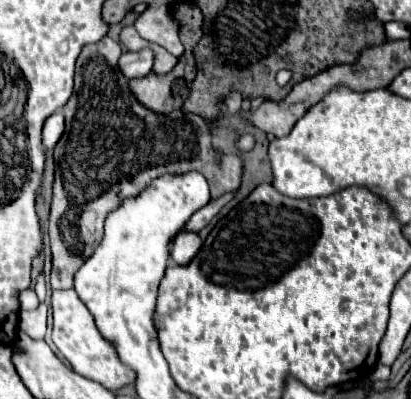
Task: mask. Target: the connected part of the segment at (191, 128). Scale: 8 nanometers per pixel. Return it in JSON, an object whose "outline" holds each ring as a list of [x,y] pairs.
{"outline":[[[107,36],[95,44],[87,44],[77,58],[75,90],[69,102],[63,106],[65,132],[53,150],[53,158],[57,158],[57,164],[49,214],[49,240],[53,256],[51,288],[73,288],[73,276],[77,268],[81,268],[81,264],[95,252],[97,244],[101,244],[103,222],[109,212],[117,210],[121,206],[121,200],[133,198],[141,190],[145,190],[153,182],[153,178],[159,178],[163,174],[185,174],[191,170],[199,170],[211,186],[211,200],[237,190],[241,182],[241,158],[237,154],[225,156],[211,148],[211,130],[201,116],[183,114],[181,110],[159,116],[143,108],[131,94],[125,76],[115,66],[117,60],[119,56],[113,56],[113,40],[109,40]]]}

